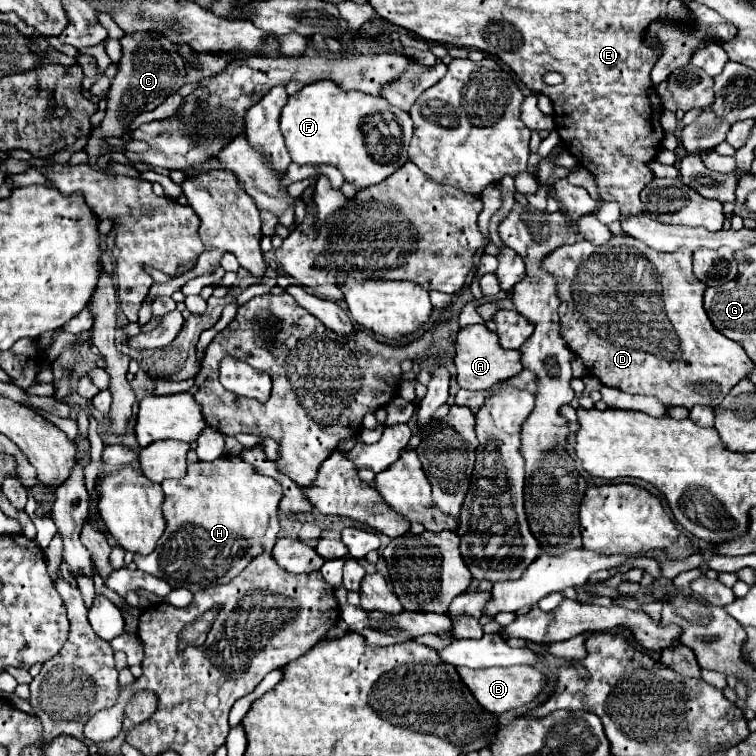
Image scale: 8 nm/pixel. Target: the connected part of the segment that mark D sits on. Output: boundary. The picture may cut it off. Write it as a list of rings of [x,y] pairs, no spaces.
[[[615,235],[605,247],[605,255],[599,255],[589,241],[579,241],[557,247],[545,257],[541,269],[557,277],[561,325],[565,325],[563,337],[567,347],[583,359],[587,371],[605,387],[615,387],[631,395],[653,395],[667,407],[717,407],[723,397],[755,369],[741,345],[725,339],[711,327],[703,309],[703,291],[707,285],[693,275],[691,251],[685,247],[675,253],[659,253],[629,235]]]

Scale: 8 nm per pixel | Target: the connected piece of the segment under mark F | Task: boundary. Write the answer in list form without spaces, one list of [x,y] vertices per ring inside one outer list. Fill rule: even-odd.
[[[317,81],[317,83],[305,85],[299,93],[295,93],[295,95],[289,97],[289,103],[285,105],[285,109],[283,109],[283,113],[281,113],[281,131],[283,131],[283,137],[285,137],[289,155],[291,155],[291,159],[293,159],[297,165],[333,165],[333,167],[337,167],[337,169],[343,173],[343,177],[345,177],[347,183],[351,183],[351,185],[355,185],[355,187],[371,187],[371,185],[381,183],[383,179],[387,179],[391,173],[395,173],[399,167],[405,165],[409,141],[411,141],[411,135],[413,135],[413,121],[411,121],[409,113],[405,113],[405,111],[401,111],[401,109],[389,105],[389,101],[385,101],[381,95],[369,97],[369,95],[365,95],[365,93],[361,93],[361,91],[349,91],[349,93],[345,93],[345,91],[341,91],[333,81]]]

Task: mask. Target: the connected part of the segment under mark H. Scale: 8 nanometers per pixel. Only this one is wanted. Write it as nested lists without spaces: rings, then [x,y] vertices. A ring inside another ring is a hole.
[[[221,455],[209,463],[191,463],[183,479],[163,481],[163,491],[167,529],[155,551],[151,555],[135,555],[133,563],[145,573],[165,579],[173,589],[185,587],[197,593],[199,589],[227,583],[253,557],[271,551],[277,541],[281,485],[273,477],[259,475],[241,457]]]

